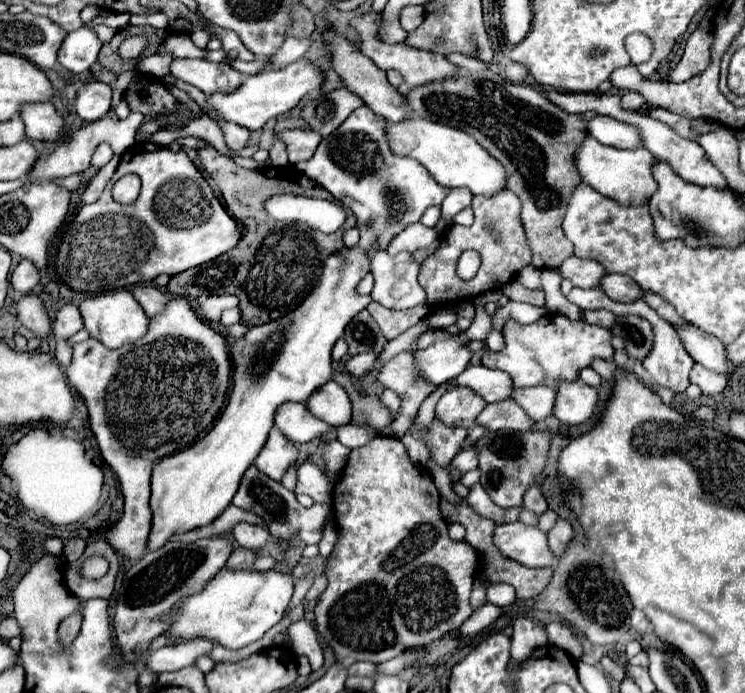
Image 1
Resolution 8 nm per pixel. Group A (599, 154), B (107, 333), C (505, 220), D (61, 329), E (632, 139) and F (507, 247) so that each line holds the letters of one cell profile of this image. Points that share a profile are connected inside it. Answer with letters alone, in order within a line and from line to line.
A
B
C F
D
E

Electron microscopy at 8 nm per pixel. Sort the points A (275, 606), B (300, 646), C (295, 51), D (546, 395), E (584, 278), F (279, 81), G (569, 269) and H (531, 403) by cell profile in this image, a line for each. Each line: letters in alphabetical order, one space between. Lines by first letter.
A
B
C
D H
E G
F

